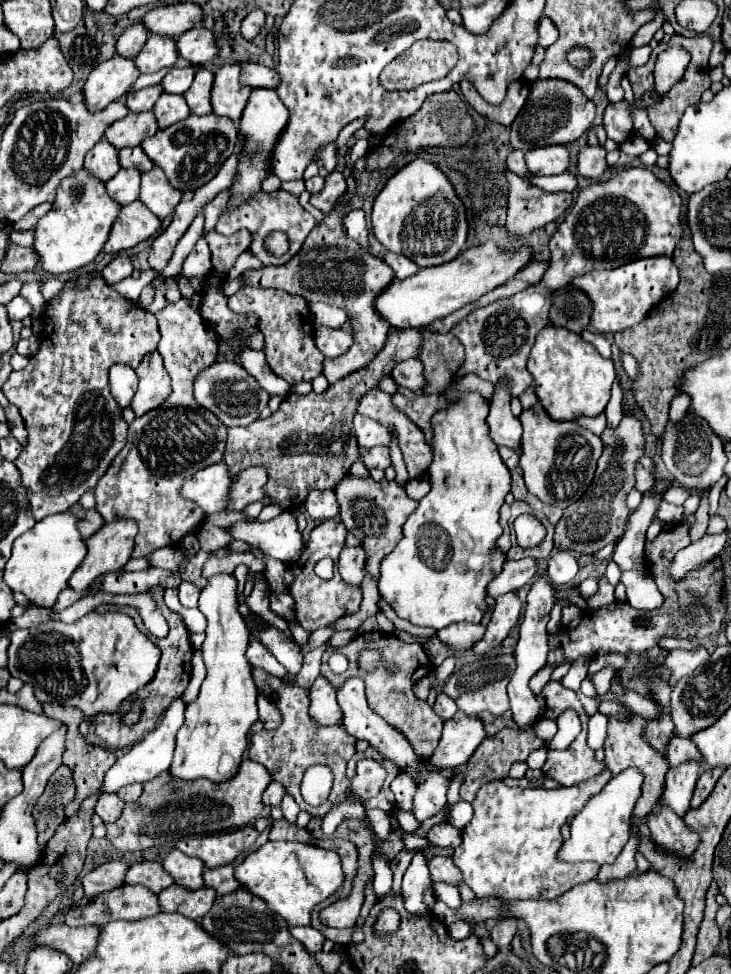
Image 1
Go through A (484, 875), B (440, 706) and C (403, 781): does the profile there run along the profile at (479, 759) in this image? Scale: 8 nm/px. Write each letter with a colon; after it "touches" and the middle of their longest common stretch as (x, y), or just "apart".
A: touches (485, 783)
B: apart
C: apart

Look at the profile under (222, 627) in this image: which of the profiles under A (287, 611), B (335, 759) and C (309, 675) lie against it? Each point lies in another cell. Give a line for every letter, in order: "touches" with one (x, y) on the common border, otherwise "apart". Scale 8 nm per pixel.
A: apart
B: touches (253, 680)
C: apart

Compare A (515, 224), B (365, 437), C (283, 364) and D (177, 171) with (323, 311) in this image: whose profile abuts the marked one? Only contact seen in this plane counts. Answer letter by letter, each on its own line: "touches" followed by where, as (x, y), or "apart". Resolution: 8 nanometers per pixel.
A: apart
B: apart
C: touches (310, 315)
D: apart

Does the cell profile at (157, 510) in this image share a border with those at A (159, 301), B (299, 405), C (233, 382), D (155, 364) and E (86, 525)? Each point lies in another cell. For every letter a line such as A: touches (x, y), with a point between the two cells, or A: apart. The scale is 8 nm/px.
A: touches (162, 308)
B: touches (225, 443)
C: touches (200, 403)
D: touches (169, 382)
E: touches (100, 514)

